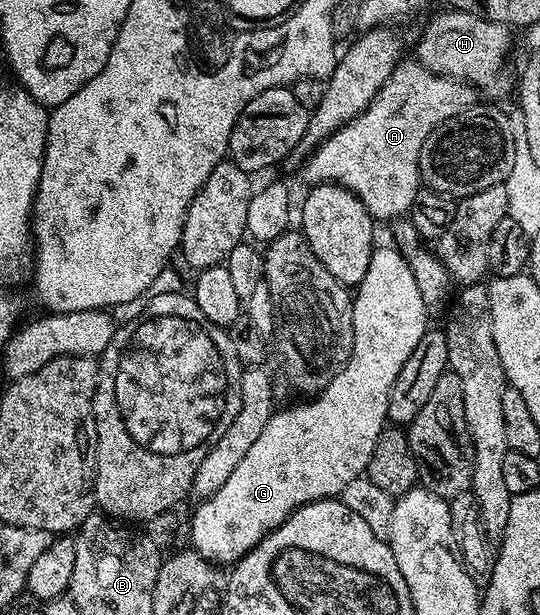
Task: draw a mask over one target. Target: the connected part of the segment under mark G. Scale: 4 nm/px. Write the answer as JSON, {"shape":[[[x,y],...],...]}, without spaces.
{"shape":[[[377,245],[370,256],[370,268],[359,286],[355,287],[352,300],[354,316],[354,344],[347,367],[340,376],[319,394],[300,400],[297,406],[277,409],[262,428],[260,440],[246,451],[238,468],[209,498],[203,499],[193,512],[196,523],[192,526],[191,549],[206,560],[217,564],[235,564],[246,552],[256,547],[274,528],[278,528],[300,506],[317,502],[323,498],[337,497],[350,480],[361,477],[374,456],[374,444],[388,422],[390,388],[402,372],[402,364],[410,360],[418,340],[429,329],[430,317],[424,310],[417,281],[399,251],[391,245]]]}

